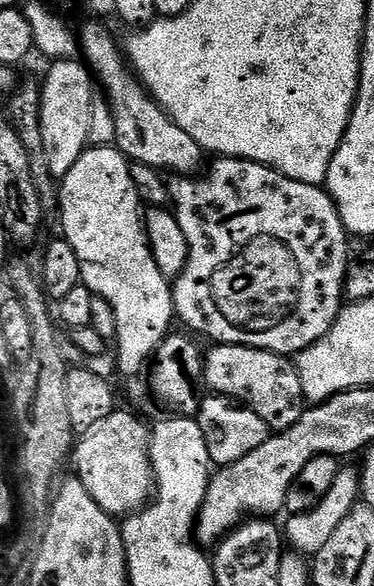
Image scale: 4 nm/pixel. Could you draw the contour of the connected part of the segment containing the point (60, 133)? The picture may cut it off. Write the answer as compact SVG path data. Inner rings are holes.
M56 60L51 63L48 75L42 78L40 88L40 119L42 120L42 148L44 149L44 162L48 165L48 172L53 179L59 180L78 164L78 156L82 156L88 149L90 143L90 112L94 95L92 95L92 86L94 90L94 78L87 65L80 60Z

